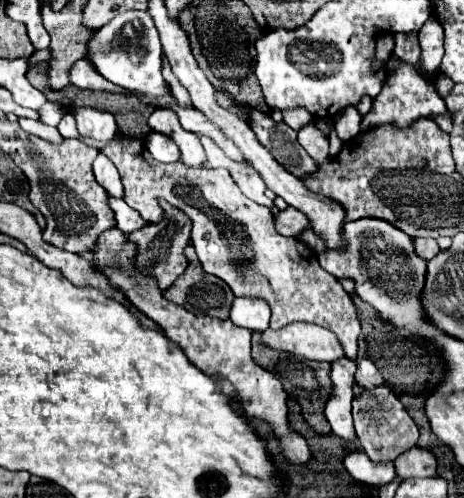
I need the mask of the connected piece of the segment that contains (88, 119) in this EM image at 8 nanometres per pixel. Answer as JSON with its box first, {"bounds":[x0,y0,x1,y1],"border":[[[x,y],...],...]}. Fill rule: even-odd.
{"bounds":[72,107,118,145],"border":[[[76,107],[72,115],[78,121],[80,135],[88,141],[94,141],[94,145],[108,143],[118,133],[115,116],[98,107]]]}

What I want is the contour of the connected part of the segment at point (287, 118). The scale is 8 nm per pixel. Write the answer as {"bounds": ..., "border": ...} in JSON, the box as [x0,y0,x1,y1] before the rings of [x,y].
{"bounds":[282,109,312,131],"border":[[[284,109],[282,115],[284,115],[284,123],[296,131],[312,119],[312,115],[306,109]]]}

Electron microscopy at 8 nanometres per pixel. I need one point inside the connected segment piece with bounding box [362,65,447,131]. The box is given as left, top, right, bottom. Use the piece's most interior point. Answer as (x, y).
(406, 96)

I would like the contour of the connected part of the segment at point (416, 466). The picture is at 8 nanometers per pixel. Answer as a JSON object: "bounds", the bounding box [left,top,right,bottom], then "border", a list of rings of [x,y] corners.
{"bounds":[396,447,436,479],"border":[[[412,447],[404,451],[396,461],[396,473],[402,479],[410,477],[434,477],[436,475],[436,455],[422,447]]]}

